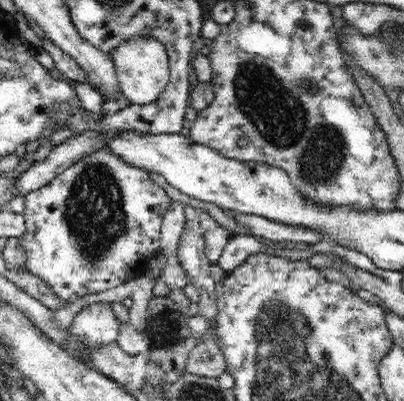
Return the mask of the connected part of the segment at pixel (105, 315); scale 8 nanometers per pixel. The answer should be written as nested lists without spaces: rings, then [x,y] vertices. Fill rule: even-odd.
[[[96,301],[83,307],[73,319],[72,332],[90,344],[108,344],[119,333],[119,319],[108,301]]]

